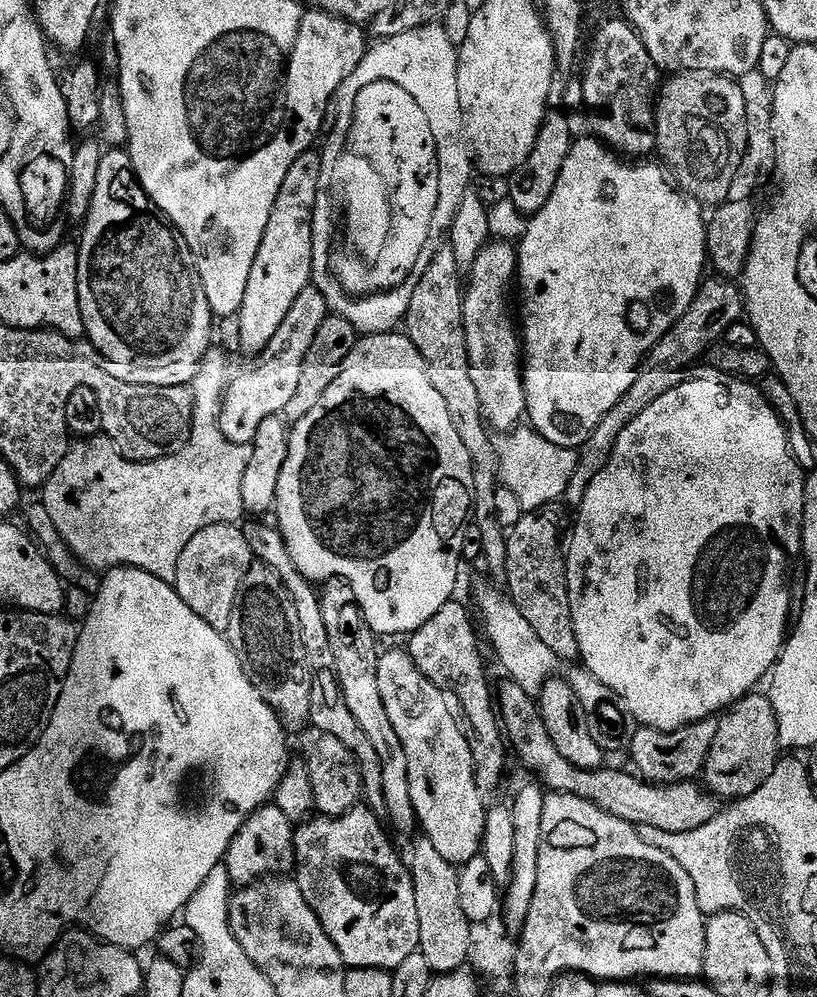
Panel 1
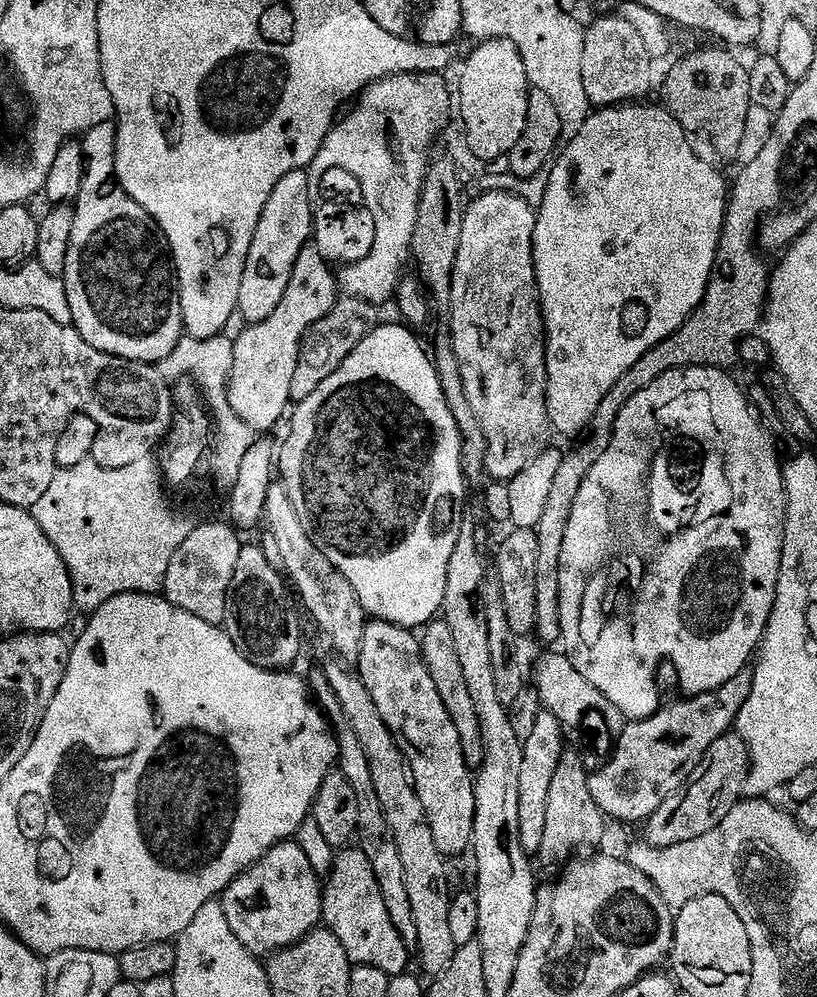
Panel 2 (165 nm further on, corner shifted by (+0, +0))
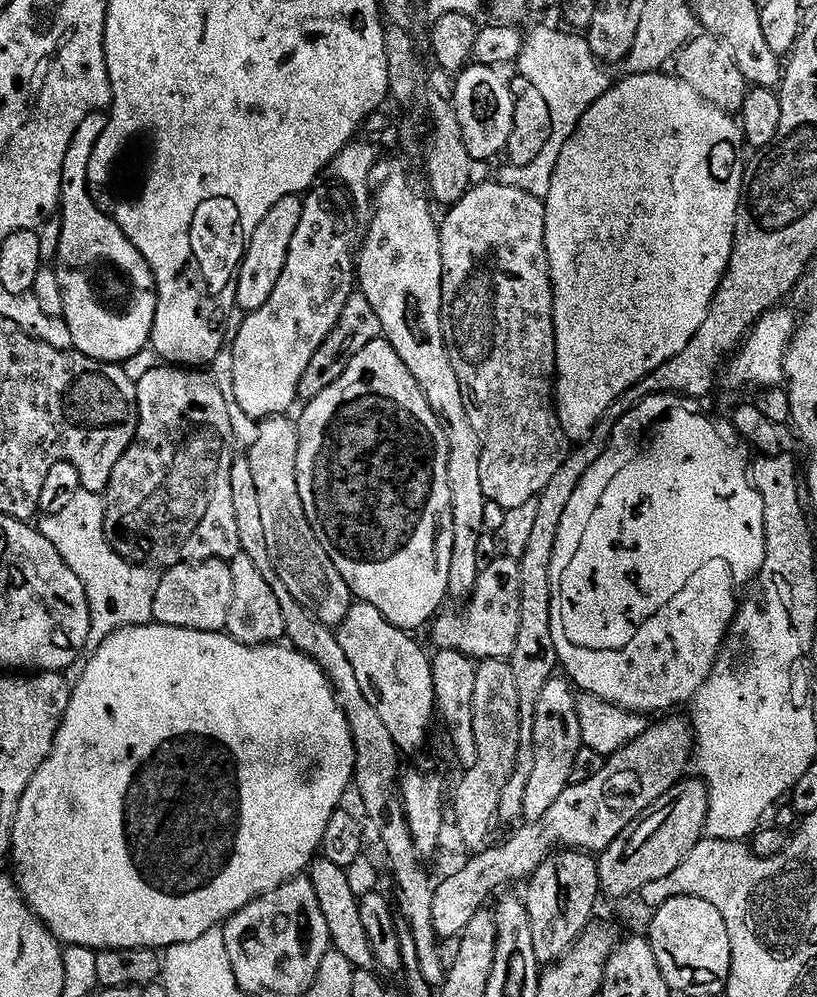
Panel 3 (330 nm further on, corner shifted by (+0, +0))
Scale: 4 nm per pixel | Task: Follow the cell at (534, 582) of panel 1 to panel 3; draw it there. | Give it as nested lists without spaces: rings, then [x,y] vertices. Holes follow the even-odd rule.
[[[507,554],[489,559],[481,567],[480,577],[472,591],[471,600],[463,605],[464,612],[435,617],[432,640],[437,649],[458,650],[473,660],[508,660],[518,645],[522,626],[522,570],[519,559]]]

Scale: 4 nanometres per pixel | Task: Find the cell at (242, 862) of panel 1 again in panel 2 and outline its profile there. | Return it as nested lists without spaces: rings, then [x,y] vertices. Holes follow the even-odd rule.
[[[296,842],[273,848],[256,867],[233,882],[224,892],[222,903],[226,922],[230,922],[238,942],[260,958],[303,940],[324,915],[321,877],[311,869],[309,859]]]

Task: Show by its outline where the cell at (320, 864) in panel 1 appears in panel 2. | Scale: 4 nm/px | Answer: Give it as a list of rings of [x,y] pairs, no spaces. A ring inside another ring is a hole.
[[[359,850],[341,851],[335,857],[330,882],[332,886],[325,887],[322,892],[322,920],[327,931],[333,932],[338,942],[342,942],[342,950],[346,950],[348,959],[353,965],[362,968],[382,970],[389,978],[405,975],[409,971],[410,951],[390,920],[382,890],[378,886],[378,878],[374,878],[374,866],[370,866],[366,854]]]

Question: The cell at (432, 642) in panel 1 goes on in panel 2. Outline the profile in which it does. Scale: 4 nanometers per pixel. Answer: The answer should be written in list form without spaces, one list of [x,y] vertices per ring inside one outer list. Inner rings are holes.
[[[443,622],[427,625],[422,632],[422,647],[426,670],[430,670],[430,678],[434,678],[434,686],[438,686],[438,694],[442,694],[442,706],[446,706],[446,714],[450,714],[450,722],[454,722],[454,730],[458,730],[458,738],[462,742],[462,754],[466,758],[468,767],[479,770],[484,761],[482,726],[478,722],[478,710],[474,710],[474,702],[470,699],[470,689],[466,686],[462,665],[458,662],[458,653],[454,647],[454,637],[450,635],[450,626]]]

